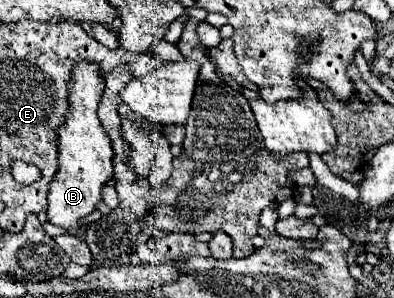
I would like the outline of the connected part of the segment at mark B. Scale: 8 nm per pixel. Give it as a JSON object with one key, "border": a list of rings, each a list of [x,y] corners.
{"border":[[[80,61],[72,69],[70,87],[70,109],[66,115],[64,125],[58,129],[58,161],[60,167],[52,177],[50,191],[48,191],[48,221],[66,229],[70,235],[82,237],[86,235],[88,225],[84,225],[84,217],[96,211],[96,205],[102,201],[104,185],[114,177],[112,171],[112,141],[100,125],[96,115],[98,101],[104,91],[104,79],[98,73],[96,65]]]}

